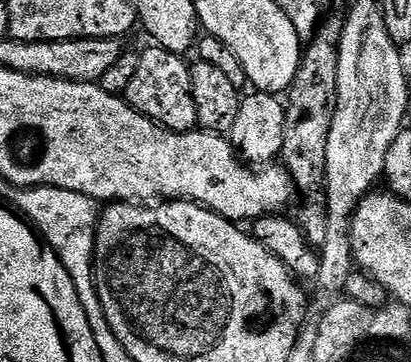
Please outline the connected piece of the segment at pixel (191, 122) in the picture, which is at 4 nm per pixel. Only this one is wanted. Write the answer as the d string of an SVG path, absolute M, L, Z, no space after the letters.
M150 45L146 52L143 50L138 60L140 66L136 68L124 96L132 110L139 111L167 131L184 133L195 130L198 127L198 118L196 101L192 101L192 81L187 60L157 45Z

